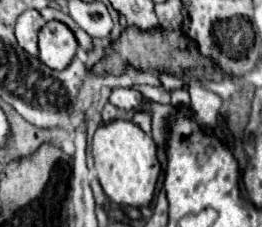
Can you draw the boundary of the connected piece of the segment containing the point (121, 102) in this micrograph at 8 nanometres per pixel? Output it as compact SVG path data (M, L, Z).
M116 87L110 93L110 103L114 103L120 109L132 111L136 107L142 107L142 93L136 89L124 89L124 87Z

